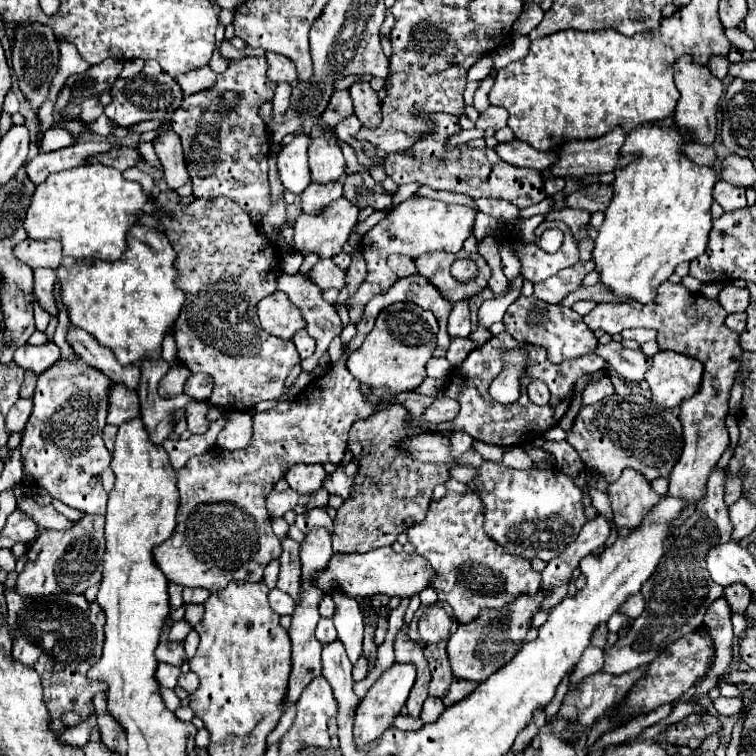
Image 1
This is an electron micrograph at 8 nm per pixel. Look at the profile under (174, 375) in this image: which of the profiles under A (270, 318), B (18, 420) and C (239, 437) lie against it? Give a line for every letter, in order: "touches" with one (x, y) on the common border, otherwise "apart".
A: apart
B: apart
C: apart

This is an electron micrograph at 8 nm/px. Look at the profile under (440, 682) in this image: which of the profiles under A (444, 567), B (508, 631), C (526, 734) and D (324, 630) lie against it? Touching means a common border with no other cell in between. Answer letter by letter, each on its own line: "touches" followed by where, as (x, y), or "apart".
A: apart
B: touches (448, 659)
C: apart
D: apart

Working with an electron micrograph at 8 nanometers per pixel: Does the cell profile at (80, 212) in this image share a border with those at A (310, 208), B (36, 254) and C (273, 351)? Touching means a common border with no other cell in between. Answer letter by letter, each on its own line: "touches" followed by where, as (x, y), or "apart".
A: apart
B: touches (48, 239)
C: touches (154, 205)

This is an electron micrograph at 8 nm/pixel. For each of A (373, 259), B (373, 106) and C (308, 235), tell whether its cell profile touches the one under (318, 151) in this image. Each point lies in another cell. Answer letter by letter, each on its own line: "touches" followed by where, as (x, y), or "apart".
A: apart
B: apart
C: apart

